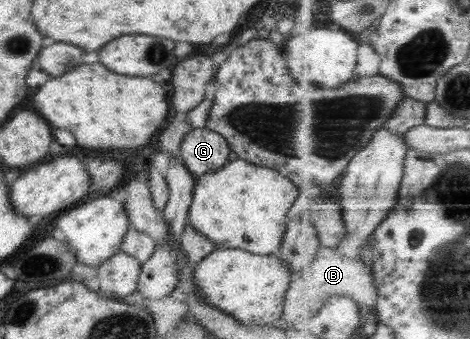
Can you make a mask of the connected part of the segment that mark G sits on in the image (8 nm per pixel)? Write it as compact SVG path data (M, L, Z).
M208 127L192 128L181 142L179 156L195 178L217 171L228 162L227 140Z

